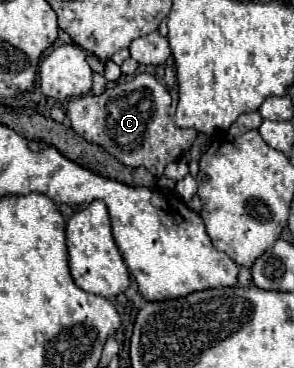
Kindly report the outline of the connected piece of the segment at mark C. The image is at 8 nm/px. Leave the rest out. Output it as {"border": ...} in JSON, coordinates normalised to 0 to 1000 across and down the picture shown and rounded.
{"border":[[[476,198],[469,209],[395,226],[347,258],[279,258],[238,269],[224,307],[238,313],[245,351],[286,372],[299,389],[354,399],[381,427],[395,427],[429,454],[497,454],[524,481],[544,481],[558,454],[646,405],[673,356],[599,345],[578,313],[578,253],[571,242],[510,198]]]}

